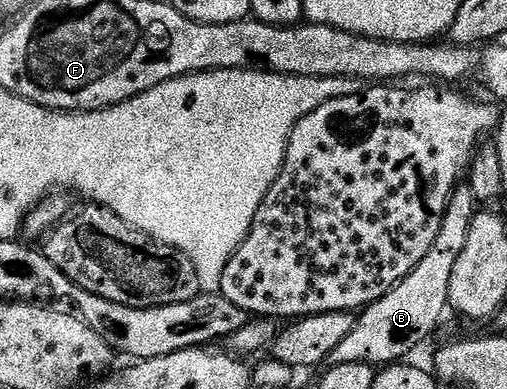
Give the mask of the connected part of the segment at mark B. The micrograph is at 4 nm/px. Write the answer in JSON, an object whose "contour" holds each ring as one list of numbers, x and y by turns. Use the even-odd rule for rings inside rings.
{"contour":[[467,186,457,187,452,195,452,203,449,204,446,214,442,218,442,230,438,230,438,238,434,238,434,246,410,274,390,294,382,294,378,302,374,302,357,317,354,330,341,344,328,355,327,363,331,366,346,366,350,362,359,364,371,364,373,366,387,366,398,364,409,359,411,352,415,348,420,348,436,332,436,327,440,324,440,319,444,316,444,311,449,311,450,305,448,295,450,294,450,274,454,274,454,262,458,262,458,254,466,246,466,238,470,235,470,222,476,217,478,205,474,194]]}

